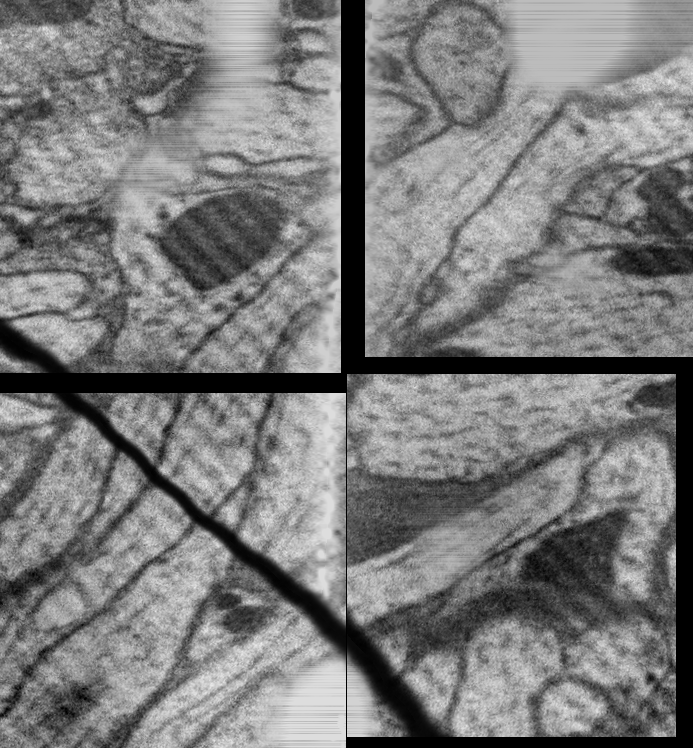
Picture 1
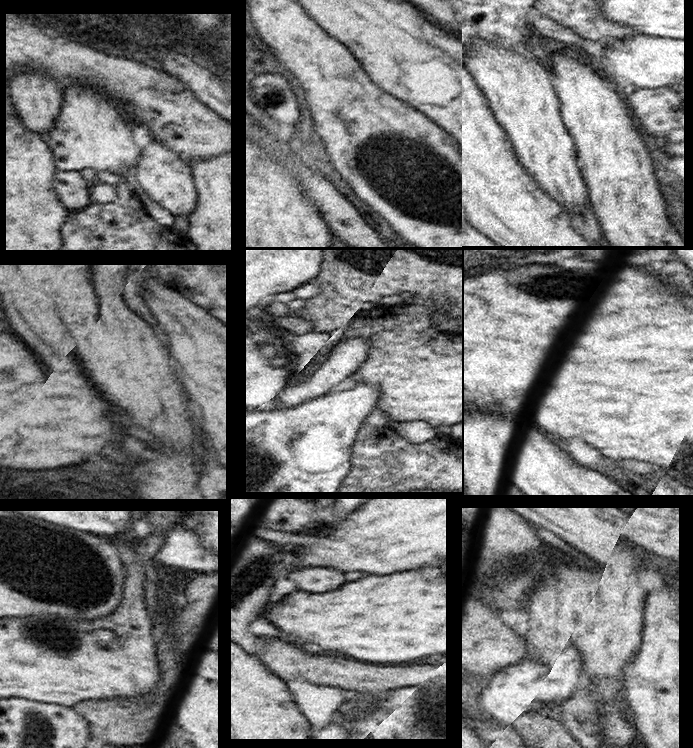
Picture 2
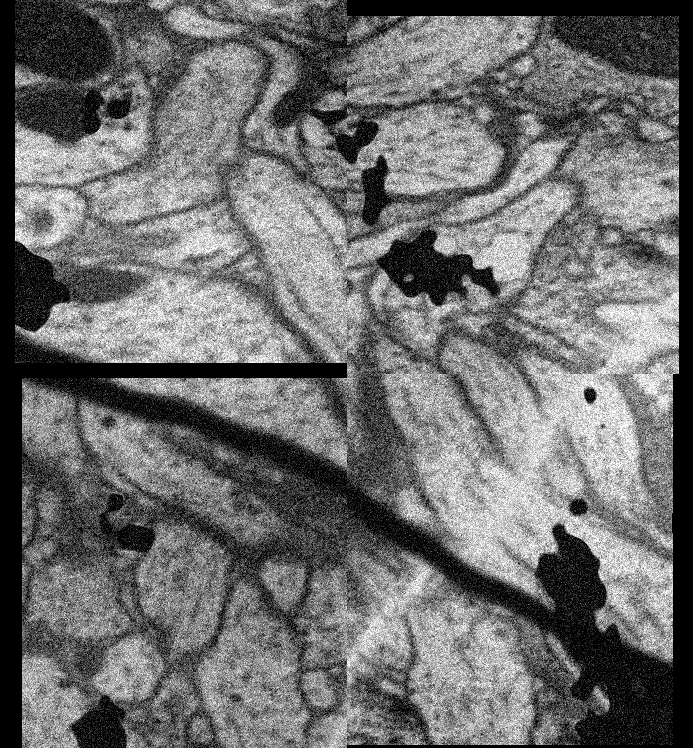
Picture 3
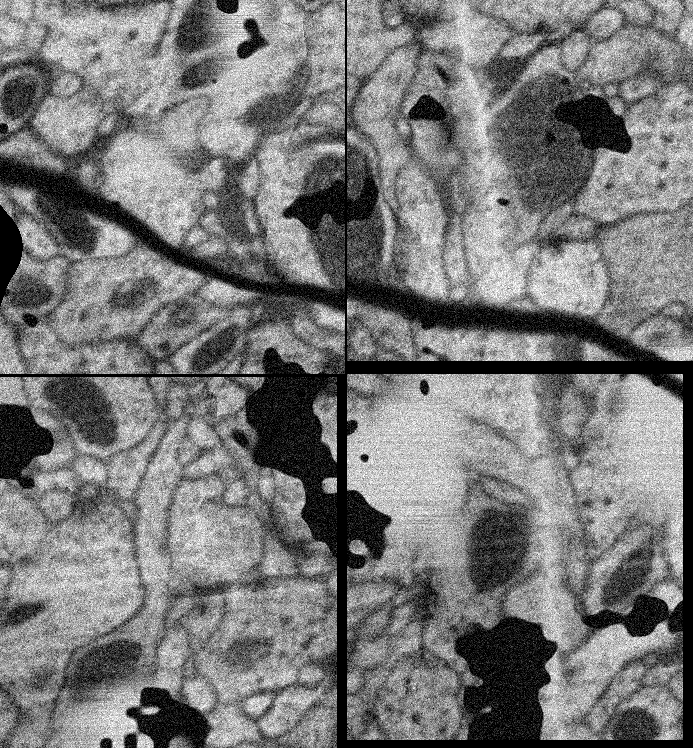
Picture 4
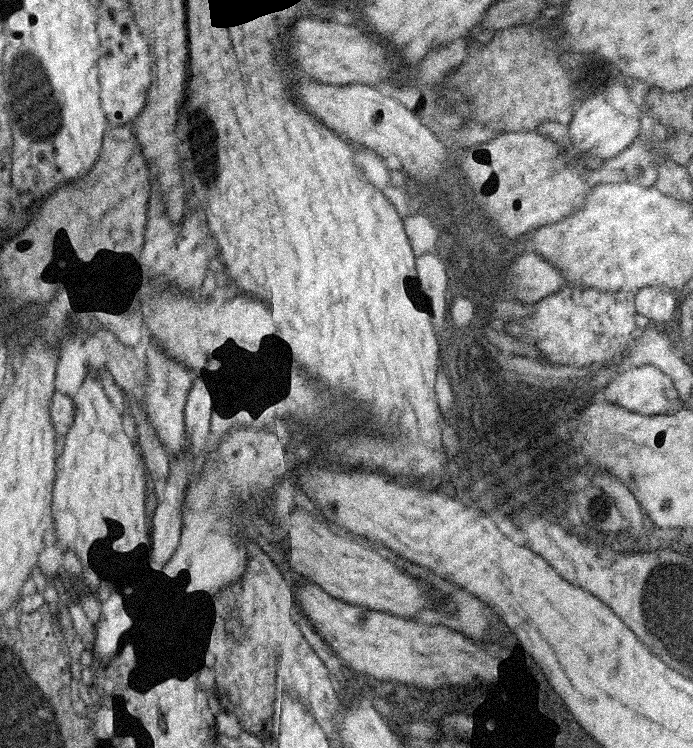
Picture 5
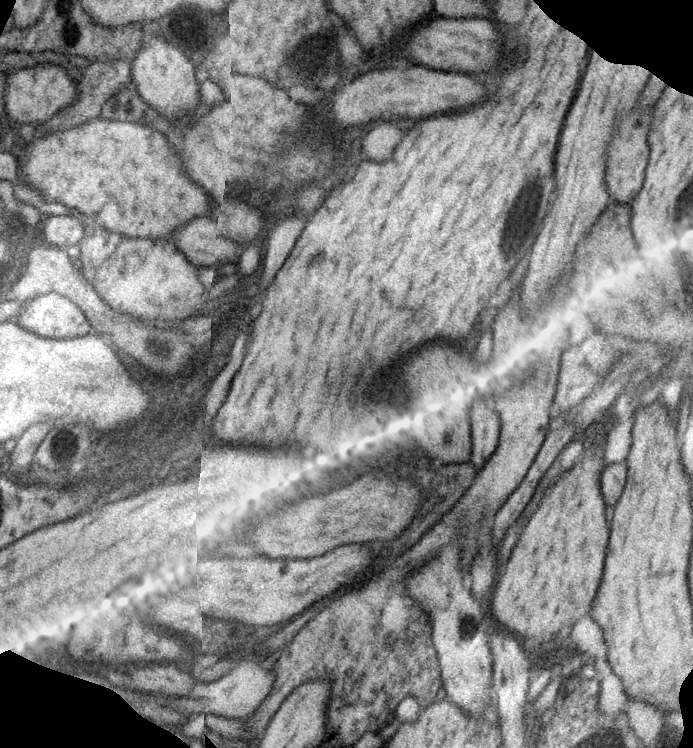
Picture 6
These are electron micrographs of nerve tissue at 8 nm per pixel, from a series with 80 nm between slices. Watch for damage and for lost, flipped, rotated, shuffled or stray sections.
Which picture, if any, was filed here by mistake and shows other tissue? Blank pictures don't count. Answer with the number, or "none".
4

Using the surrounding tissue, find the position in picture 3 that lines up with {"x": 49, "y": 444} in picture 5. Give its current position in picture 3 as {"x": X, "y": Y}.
{"x": 369, "y": 101}

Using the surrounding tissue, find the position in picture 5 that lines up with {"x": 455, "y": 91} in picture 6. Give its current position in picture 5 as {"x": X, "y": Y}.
{"x": 306, "y": 95}

